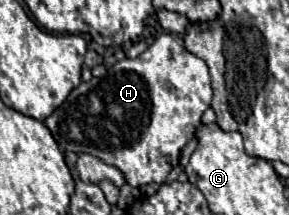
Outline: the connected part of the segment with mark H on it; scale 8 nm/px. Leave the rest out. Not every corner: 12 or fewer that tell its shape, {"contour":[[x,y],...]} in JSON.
{"contour":[[163,33],[45,119],[61,151],[163,183],[211,105]]}

